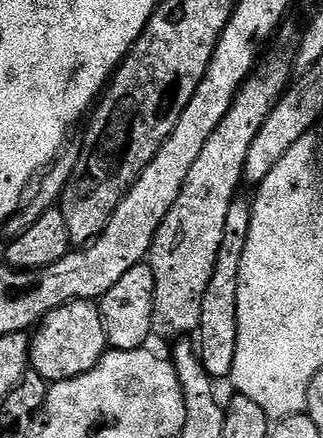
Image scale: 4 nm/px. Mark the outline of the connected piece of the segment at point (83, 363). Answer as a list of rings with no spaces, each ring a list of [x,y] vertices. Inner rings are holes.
[[[74,300],[50,311],[37,325],[30,341],[30,363],[33,371],[54,383],[87,373],[107,348],[101,309],[93,301]]]

